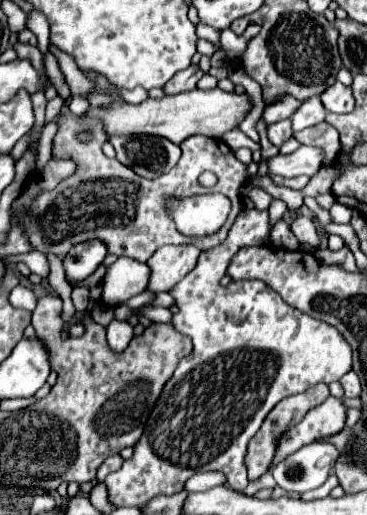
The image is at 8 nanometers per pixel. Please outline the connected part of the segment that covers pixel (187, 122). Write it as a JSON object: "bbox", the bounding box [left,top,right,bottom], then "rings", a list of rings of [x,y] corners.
{"bbox":[87,88,253,144],"rings":[[[195,88],[175,96],[165,96],[161,100],[147,98],[137,106],[117,102],[107,110],[93,108],[87,114],[101,118],[107,134],[153,134],[153,136],[163,136],[173,144],[181,144],[185,138],[195,134],[203,134],[209,138],[223,138],[225,132],[237,128],[243,122],[243,118],[251,112],[251,108],[253,102],[245,92],[237,94],[237,92],[225,92],[221,88],[213,88],[213,90]]]}

